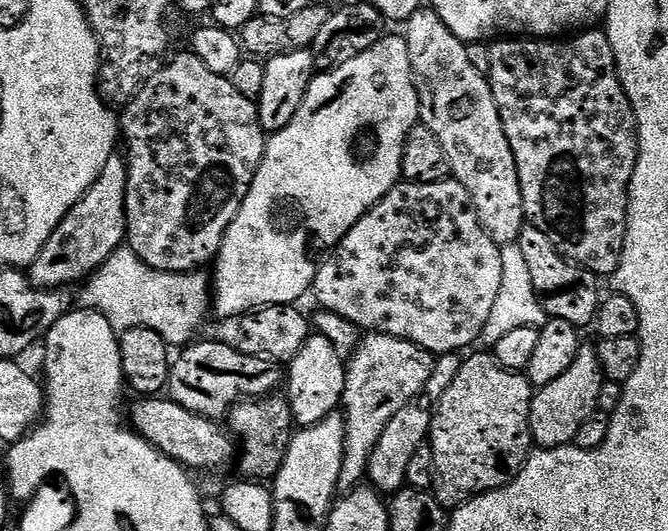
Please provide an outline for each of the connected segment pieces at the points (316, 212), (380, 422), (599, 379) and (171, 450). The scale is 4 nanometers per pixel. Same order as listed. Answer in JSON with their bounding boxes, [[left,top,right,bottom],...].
[[214,35,420,318],[338,334,438,484],[530,346,605,447],[130,398,234,469]]

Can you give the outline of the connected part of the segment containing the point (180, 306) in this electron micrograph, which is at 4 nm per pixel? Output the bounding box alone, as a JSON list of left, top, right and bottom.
[78,246,212,346]

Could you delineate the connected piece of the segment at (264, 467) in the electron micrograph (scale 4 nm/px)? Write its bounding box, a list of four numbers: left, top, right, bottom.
[230,394,294,482]

